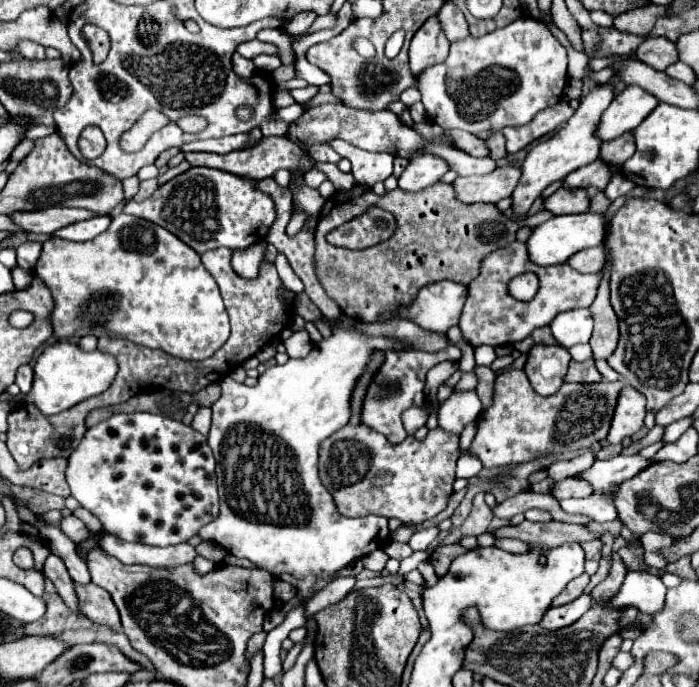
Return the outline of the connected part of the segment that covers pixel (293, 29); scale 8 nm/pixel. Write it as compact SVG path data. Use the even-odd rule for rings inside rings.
M301 12L301 14L297 14L291 22L287 22L287 24L285 24L285 32L289 32L289 34L303 34L303 32L307 30L307 26L311 26L311 24L313 24L313 20L315 20L315 18L317 18L315 14Z

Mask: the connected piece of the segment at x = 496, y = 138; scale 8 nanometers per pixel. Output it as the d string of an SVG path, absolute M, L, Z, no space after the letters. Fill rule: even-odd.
M493 132L487 140L485 140L487 148L489 148L489 158L493 160L499 160L503 156L507 156L507 150L505 150L505 136L501 132Z

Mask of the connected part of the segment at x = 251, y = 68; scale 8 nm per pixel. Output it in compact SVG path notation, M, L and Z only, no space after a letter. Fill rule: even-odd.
M237 52L233 54L233 70L235 70L235 74L237 76L241 76L241 78L249 78L249 76L253 76L255 74L255 64L251 62L251 60L247 60L247 58L243 58L243 56L239 56Z

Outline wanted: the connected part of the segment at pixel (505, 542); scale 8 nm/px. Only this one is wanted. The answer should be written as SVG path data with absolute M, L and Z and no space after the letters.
M499 538L499 540L495 540L493 546L499 550L505 550L505 552L511 552L511 554L522 554L525 553L525 550L529 550L525 542L513 538Z

